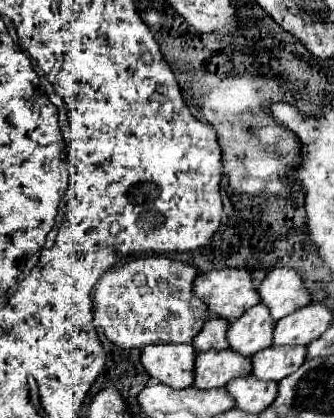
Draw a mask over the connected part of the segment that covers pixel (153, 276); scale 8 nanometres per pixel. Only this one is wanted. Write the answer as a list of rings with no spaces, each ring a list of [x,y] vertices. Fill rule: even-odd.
[[[170,257],[128,259],[112,267],[94,287],[94,311],[104,335],[120,349],[142,349],[152,343],[190,343],[210,317],[202,299],[192,293],[196,269]]]

